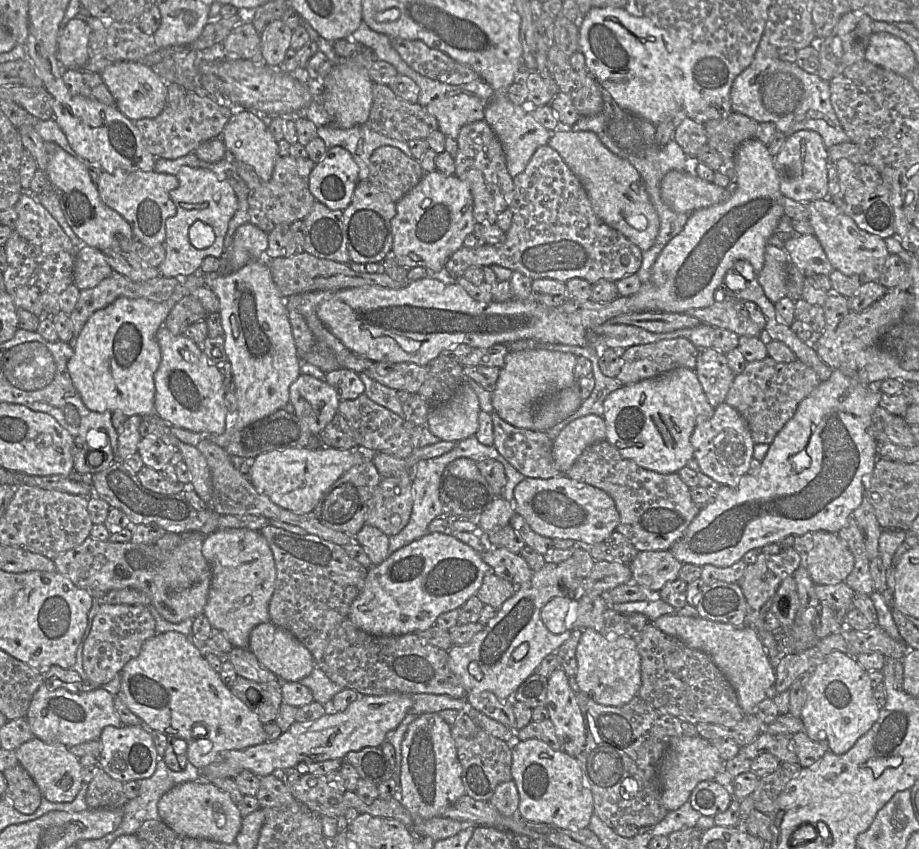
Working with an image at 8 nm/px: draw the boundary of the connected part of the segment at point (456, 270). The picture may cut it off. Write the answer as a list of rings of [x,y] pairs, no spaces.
[[[548,145],[539,147],[525,170],[513,178],[514,197],[509,209],[512,224],[503,244],[484,245],[478,248],[461,247],[446,261],[446,275],[457,280],[471,267],[499,265],[512,271],[519,271],[531,279],[551,278],[566,283],[572,278],[585,279],[592,285],[609,280],[617,282],[625,276],[638,272],[643,252],[624,235],[609,227],[594,213],[588,195],[561,156]]]

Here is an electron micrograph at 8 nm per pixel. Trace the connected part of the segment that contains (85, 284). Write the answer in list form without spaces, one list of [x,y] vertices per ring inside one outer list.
[[[88,245],[77,250],[73,284],[76,285],[80,291],[94,288],[113,272],[103,251]]]

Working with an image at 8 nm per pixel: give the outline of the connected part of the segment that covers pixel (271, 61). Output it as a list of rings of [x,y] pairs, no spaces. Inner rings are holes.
[[[283,20],[269,23],[260,33],[261,51],[267,65],[278,67],[291,47],[291,30]]]

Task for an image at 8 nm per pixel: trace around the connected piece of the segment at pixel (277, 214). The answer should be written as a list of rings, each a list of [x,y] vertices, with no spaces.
[[[278,157],[269,181],[262,181],[254,168],[244,162],[230,158],[239,175],[246,182],[249,194],[249,222],[270,232],[279,224],[291,224],[296,220],[304,220],[311,211],[316,200],[309,189],[309,176],[316,165],[310,158]]]

